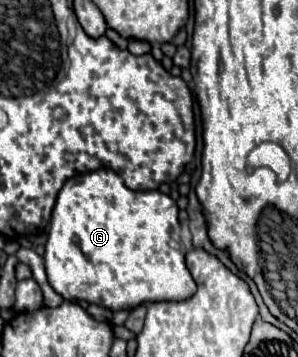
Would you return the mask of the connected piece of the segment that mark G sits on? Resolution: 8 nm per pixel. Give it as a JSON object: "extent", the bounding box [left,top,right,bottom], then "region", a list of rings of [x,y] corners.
{"extent":[44,168,196,312],"region":[[[106,168],[70,178],[58,192],[50,232],[44,250],[44,266],[48,284],[64,300],[86,300],[112,312],[132,310],[138,304],[158,300],[186,300],[196,292],[194,278],[184,262],[186,248],[180,240],[180,222],[176,202],[158,192],[134,192],[124,180]]]}

